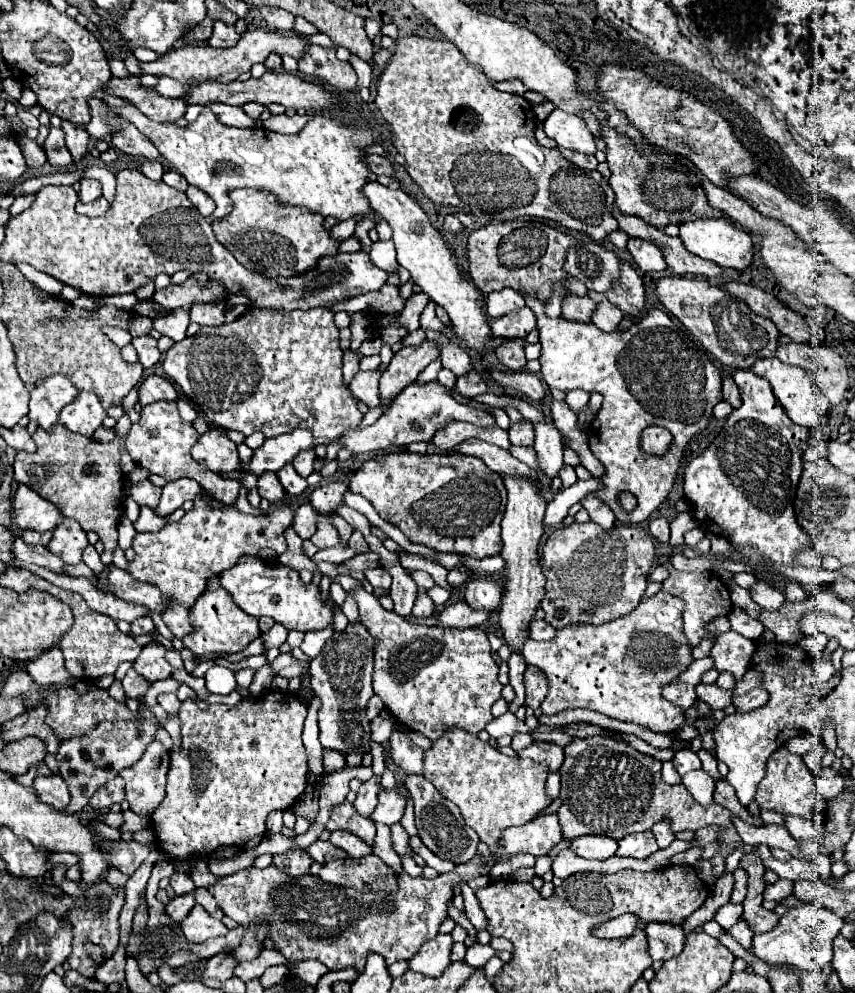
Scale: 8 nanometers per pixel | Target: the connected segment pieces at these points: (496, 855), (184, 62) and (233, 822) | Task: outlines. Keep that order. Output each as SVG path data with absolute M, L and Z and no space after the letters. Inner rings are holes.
M539 816L523 826L513 826L503 832L499 838L497 850L491 852L493 864L509 860L519 852L527 852L533 856L545 856L549 850L561 842L561 828L557 816Z
M247 28L241 34L241 40L237 40L235 46L231 48L211 48L211 46L181 46L179 50L173 48L171 52L163 54L159 60L155 62L147 62L141 64L141 72L145 74L167 74L183 84L189 84L191 78L197 82L203 80L219 80L219 82L231 82L235 80L239 74L249 72L251 66L255 62L265 62L265 58L271 52L277 52L279 56L293 56L295 60L299 60L303 56L303 52L309 48L307 36L299 34L299 36L283 36L277 30L267 30L267 28Z
M269 690L259 698L251 698L245 696L241 702L237 702L235 706L225 706L225 704L217 704L217 706L209 706L207 710L201 710L197 706L195 700L187 698L181 708L179 708L179 720L181 720L181 734L183 734L183 744L181 750L171 754L171 768L167 774L167 796L163 798L163 804L159 804L159 808L155 808L155 812L151 814L151 820L157 824L155 832L157 832L157 844L163 852L167 852L167 858L175 858L175 860L187 860L193 854L203 854L209 856L213 854L219 846L237 846L241 850L253 848L257 846L263 836L265 836L265 820L269 816L269 812L273 810L287 810L295 804L295 800L299 796L305 794L305 790L309 788L309 766L307 766L307 750L301 742L301 732L303 732L303 720L307 716L307 706L305 702L293 694L293 692L281 692L281 690Z

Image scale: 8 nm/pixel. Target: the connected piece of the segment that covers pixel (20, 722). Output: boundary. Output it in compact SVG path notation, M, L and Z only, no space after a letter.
M35 704L35 708L29 708L27 712L23 712L23 716L17 716L9 724L1 726L3 740L13 742L25 736L39 736L45 742L47 752L55 754L61 740L51 732L51 728L47 728L47 724L43 724L43 716L47 716L47 708L43 708L43 704Z

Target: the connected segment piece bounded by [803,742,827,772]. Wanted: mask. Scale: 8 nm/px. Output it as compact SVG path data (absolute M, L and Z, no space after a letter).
M819 742L819 746L817 746L815 750L811 750L811 752L807 752L807 754L803 756L803 762L807 764L807 768L809 768L811 772L819 772L819 768L821 768L821 758L825 756L825 752L827 752L825 742Z

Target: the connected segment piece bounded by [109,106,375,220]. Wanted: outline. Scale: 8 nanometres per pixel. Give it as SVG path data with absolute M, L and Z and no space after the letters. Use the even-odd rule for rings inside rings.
M125 106L119 110L111 108L111 112L109 112L111 132L115 132L115 122L113 122L115 116L123 116L131 124L135 124L157 146L161 156L171 164L171 168L175 172L179 172L191 186L197 186L199 190L203 190L205 194L209 194L215 200L217 208L211 214L211 220L223 218L231 212L229 192L235 188L267 190L267 192L273 192L273 196L277 196L279 204L283 204L283 206L301 206L315 214L333 216L337 220L349 220L353 216L367 216L371 210L369 202L361 194L361 186L367 182L367 176L370 173L367 162L365 162L365 158L369 154L363 150L367 146L371 146L375 142L375 138L371 132L371 124L361 114L355 114L355 118L351 122L341 122L337 116L329 116L329 114L313 116L303 126L303 130L297 134L279 134L279 132L271 132L265 128L225 126L223 122L217 120L217 116L213 112L207 112L207 110L203 110L195 122L191 122L183 128L179 128L177 124L169 124L169 122L155 124L143 112L139 112L135 106Z

